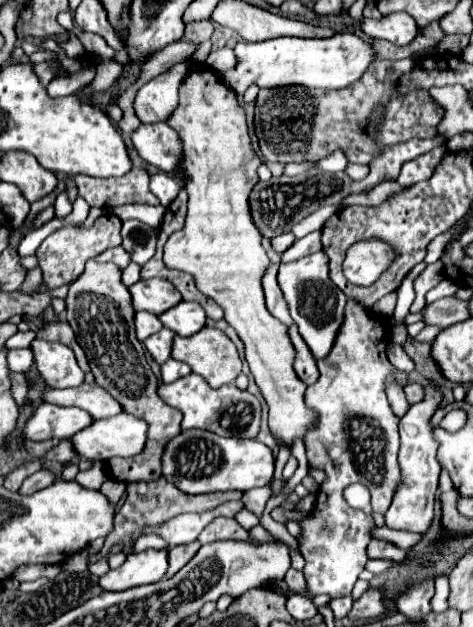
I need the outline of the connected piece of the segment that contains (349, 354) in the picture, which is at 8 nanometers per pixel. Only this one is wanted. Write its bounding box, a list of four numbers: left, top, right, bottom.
[296,302,400,600]

